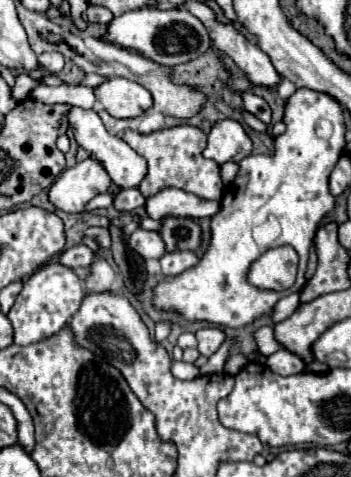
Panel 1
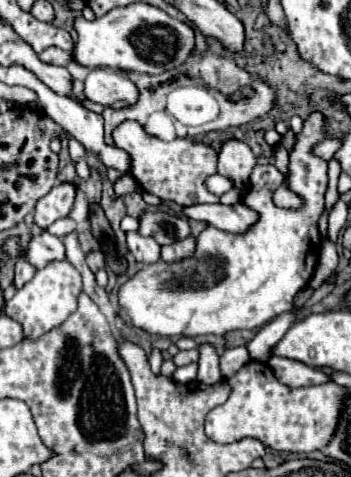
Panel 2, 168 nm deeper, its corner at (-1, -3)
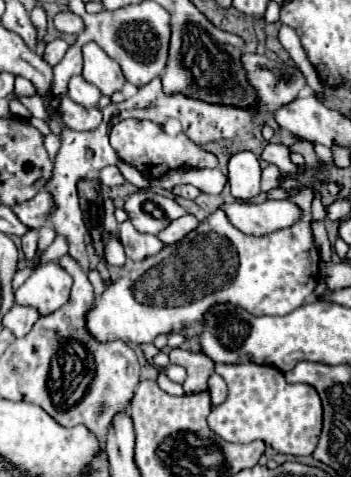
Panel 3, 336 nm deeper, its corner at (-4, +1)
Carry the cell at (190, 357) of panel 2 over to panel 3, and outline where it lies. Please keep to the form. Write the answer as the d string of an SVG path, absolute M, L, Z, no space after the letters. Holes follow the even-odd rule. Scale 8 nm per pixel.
M174 348L170 350L170 364L178 364L184 366L188 370L188 378L182 384L186 394L194 394L194 392L202 392L208 388L208 378L214 372L214 362L208 360L208 356L204 356L204 352L190 352L190 350L182 350L182 348Z

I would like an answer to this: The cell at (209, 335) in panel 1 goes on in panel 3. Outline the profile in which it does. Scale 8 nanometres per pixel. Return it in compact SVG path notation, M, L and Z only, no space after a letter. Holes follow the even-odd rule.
M212 374L210 380L208 380L208 392L212 394L212 404L218 406L226 400L226 394L228 394L228 388L224 384L224 378L218 376L218 374Z

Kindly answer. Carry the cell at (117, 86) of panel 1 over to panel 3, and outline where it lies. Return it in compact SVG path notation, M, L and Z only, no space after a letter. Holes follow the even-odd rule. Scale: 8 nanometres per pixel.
M90 42L82 48L82 52L84 52L82 76L86 82L100 88L102 96L112 96L114 92L122 90L122 86L126 84L122 68L98 44Z

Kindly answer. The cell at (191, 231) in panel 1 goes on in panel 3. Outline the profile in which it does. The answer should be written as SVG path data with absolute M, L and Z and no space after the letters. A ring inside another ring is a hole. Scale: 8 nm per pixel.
M136 190L126 200L124 210L130 216L134 228L144 234L158 234L172 220L178 220L186 214L186 210L178 206L174 198L166 198L150 190Z

